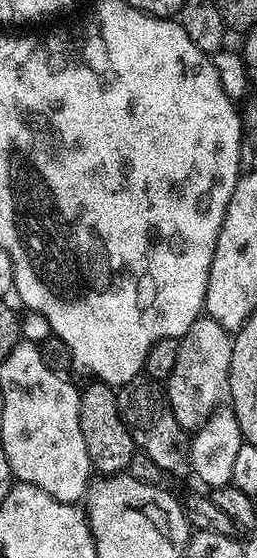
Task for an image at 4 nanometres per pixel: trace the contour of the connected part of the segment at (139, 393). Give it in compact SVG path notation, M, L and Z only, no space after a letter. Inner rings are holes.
M144 375L131 378L117 389L119 415L131 435L134 446L145 452L145 457L157 469L170 473L173 477L190 476L190 434L175 419L175 411L169 406L166 386Z

